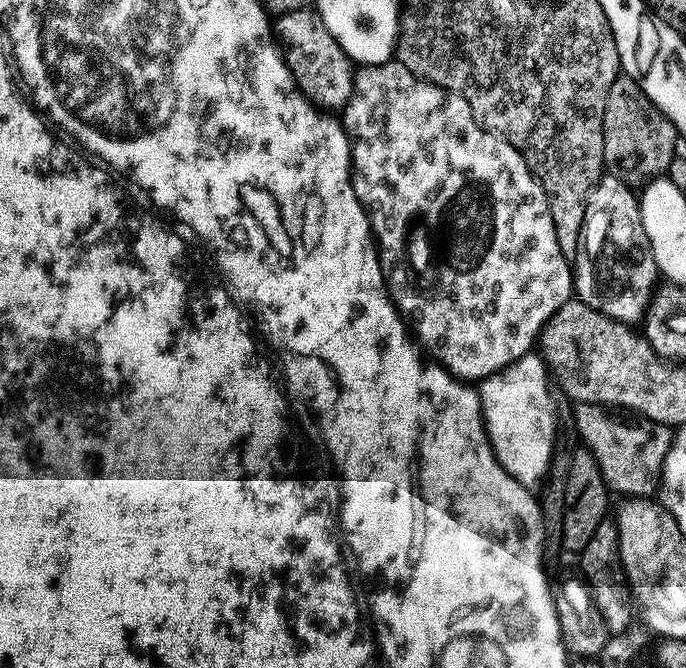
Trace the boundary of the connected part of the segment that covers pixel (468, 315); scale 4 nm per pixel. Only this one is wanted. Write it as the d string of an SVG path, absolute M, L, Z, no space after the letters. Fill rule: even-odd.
M399 62L365 63L355 69L352 78L352 96L342 110L342 127L348 136L350 145L350 168L354 173L351 177L352 188L356 191L358 202L368 214L368 226L374 237L378 255L406 254L406 244L404 243L408 240L408 227L419 216L424 219L424 224L430 234L440 232L440 240L434 245L434 251L440 255L440 269L436 272L436 285L425 296L419 296L416 292L408 292L412 288L410 270L400 270L398 287L396 287L396 276L384 276L384 278L394 278L395 291L391 293L390 299L396 305L396 310L401 317L406 318L407 327L414 333L415 343L425 353L428 351L436 359L433 361L439 367L445 368L455 379L465 382L479 382L485 376L504 368L505 365L512 364L520 356L529 355L537 343L540 330L545 322L566 301L573 299L574 268L564 249L560 246L560 239L548 207L548 195L544 193L543 185L536 179L536 173L528 167L524 155L503 136L483 127L472 113L472 107L468 104L465 96L428 78L417 76L405 64Z

